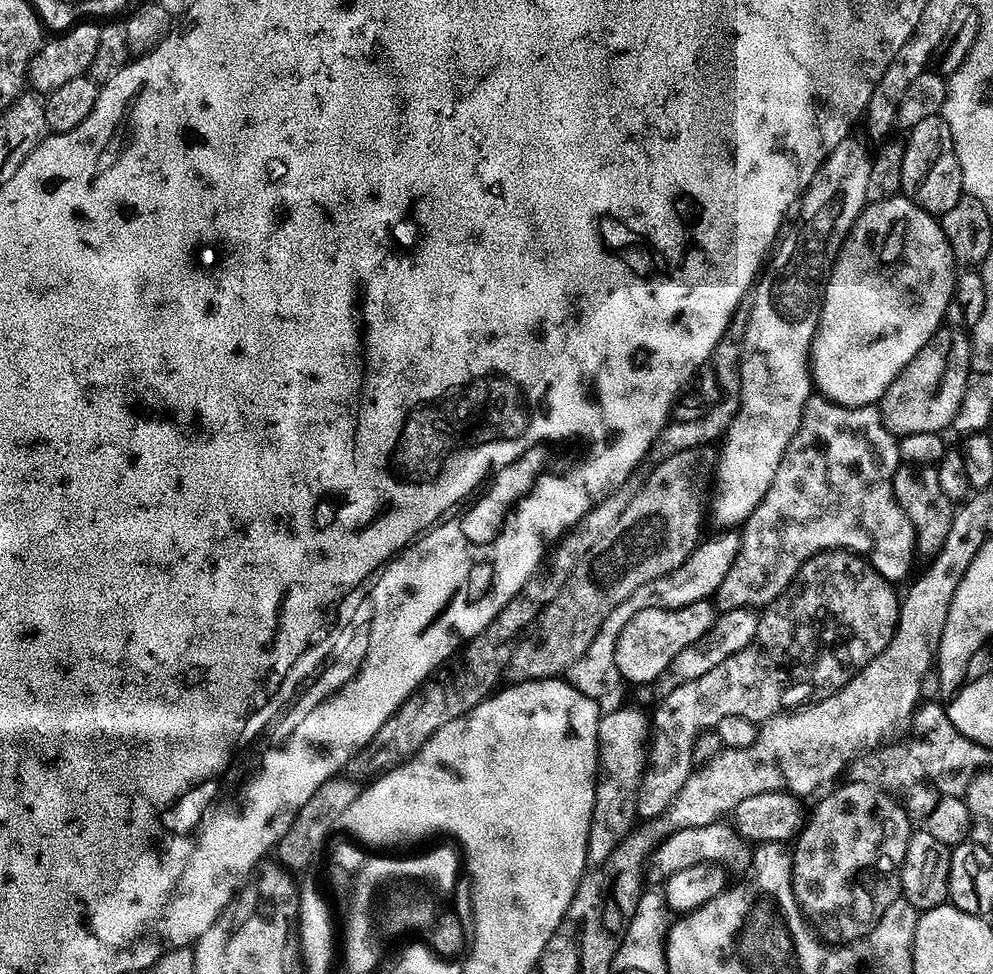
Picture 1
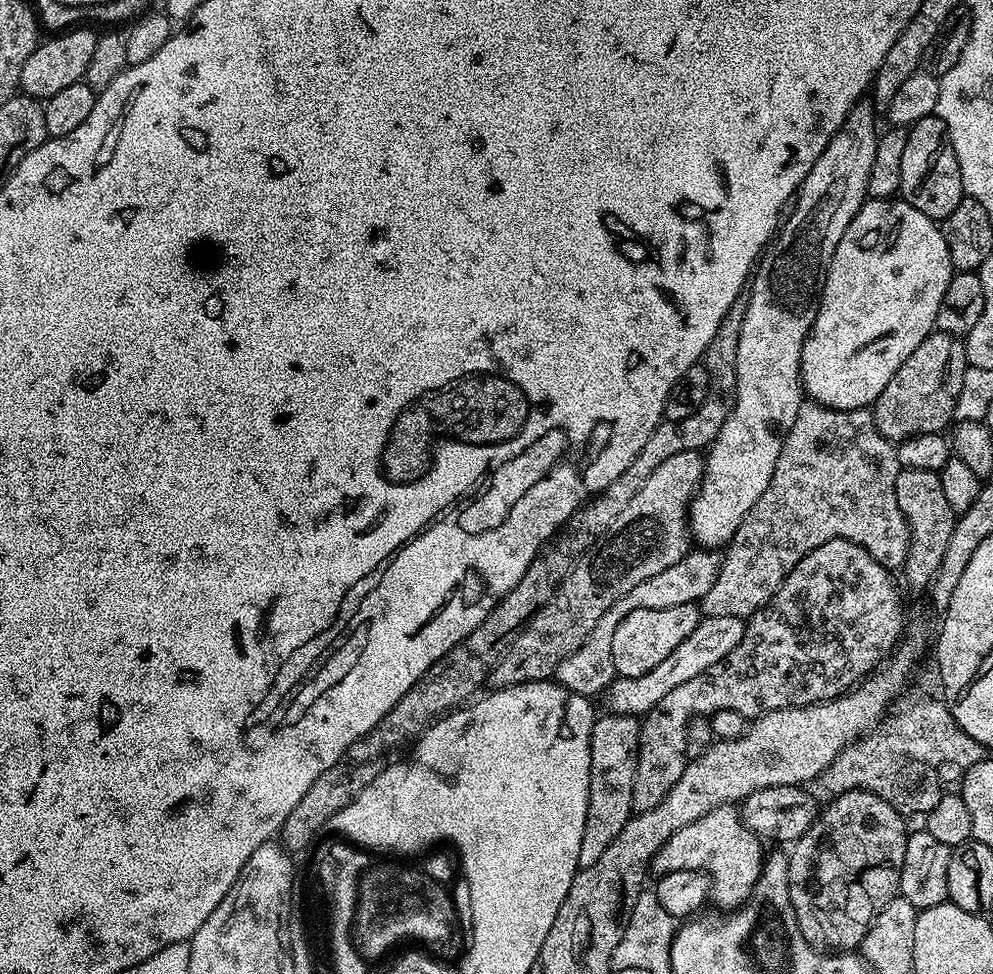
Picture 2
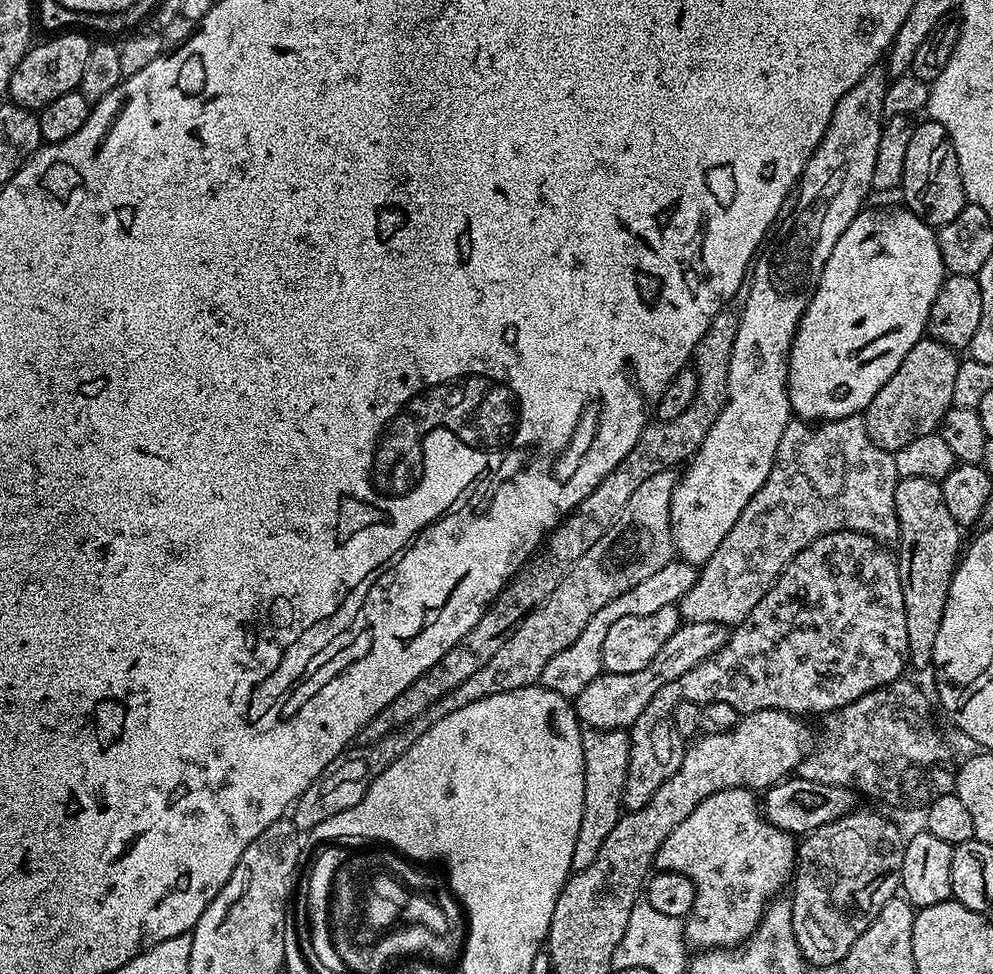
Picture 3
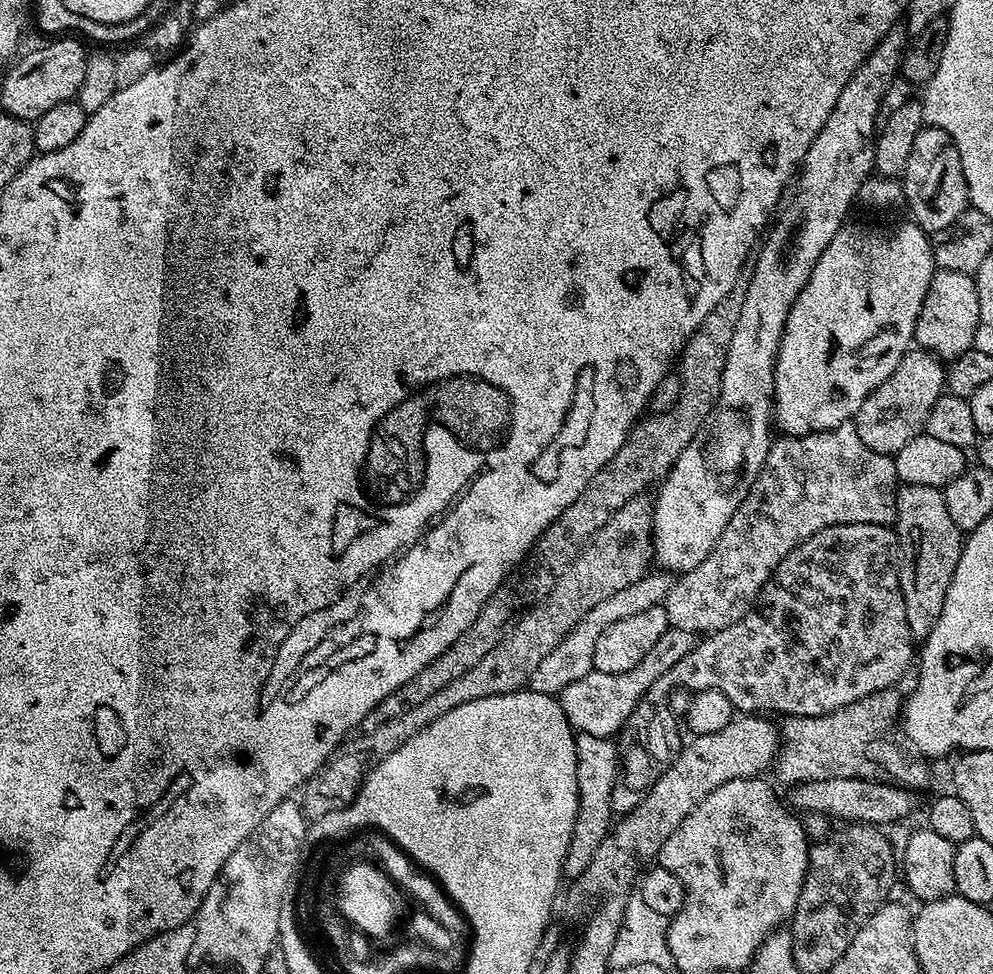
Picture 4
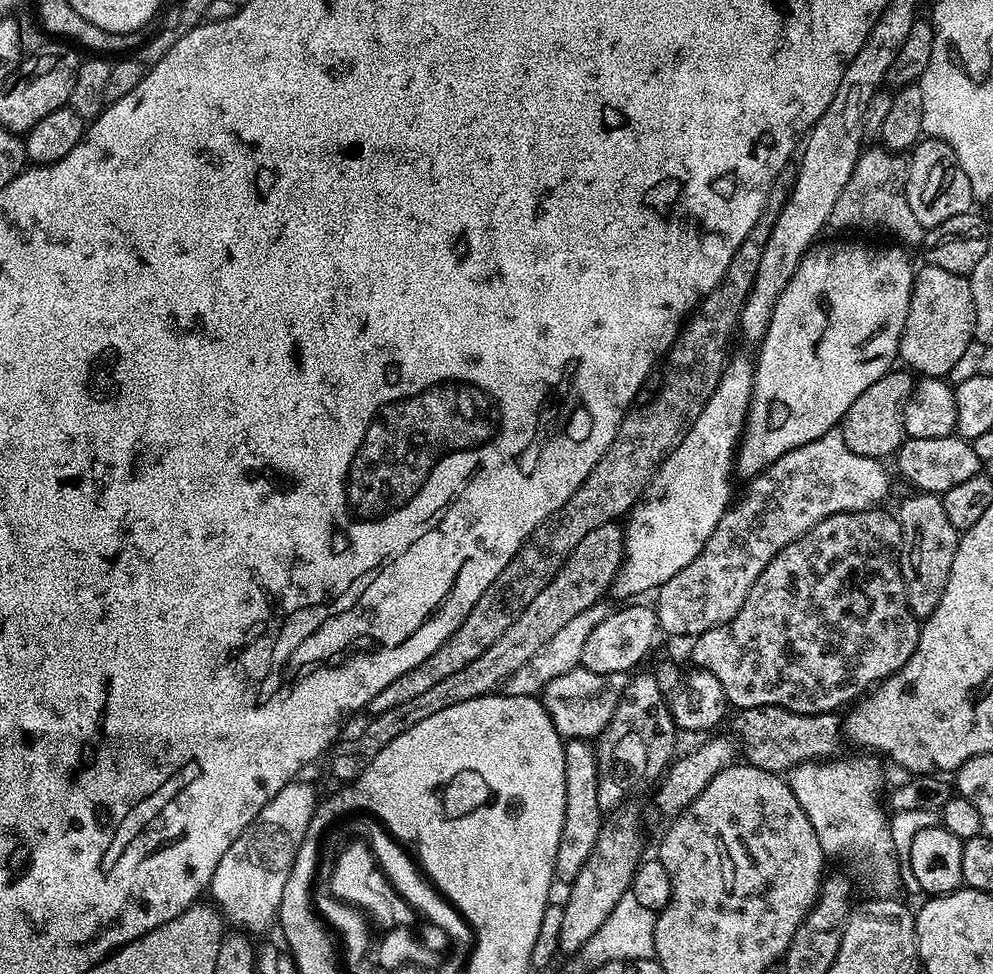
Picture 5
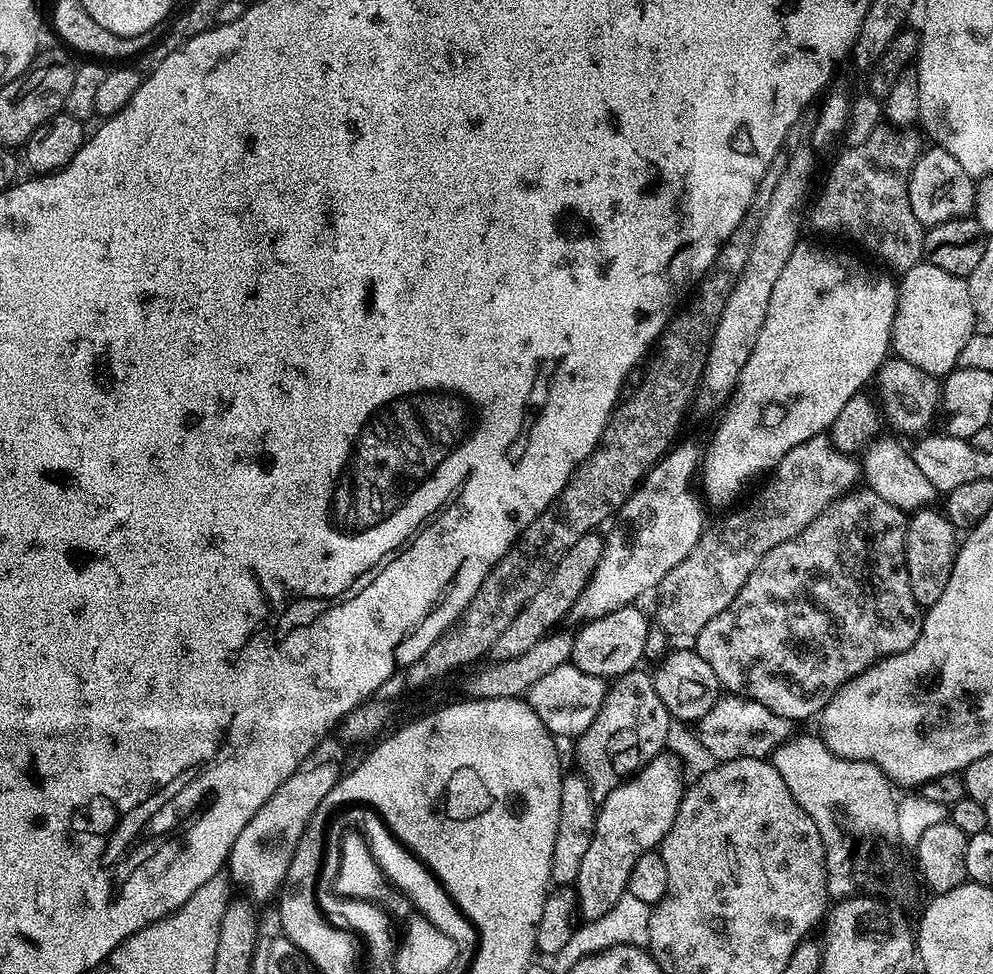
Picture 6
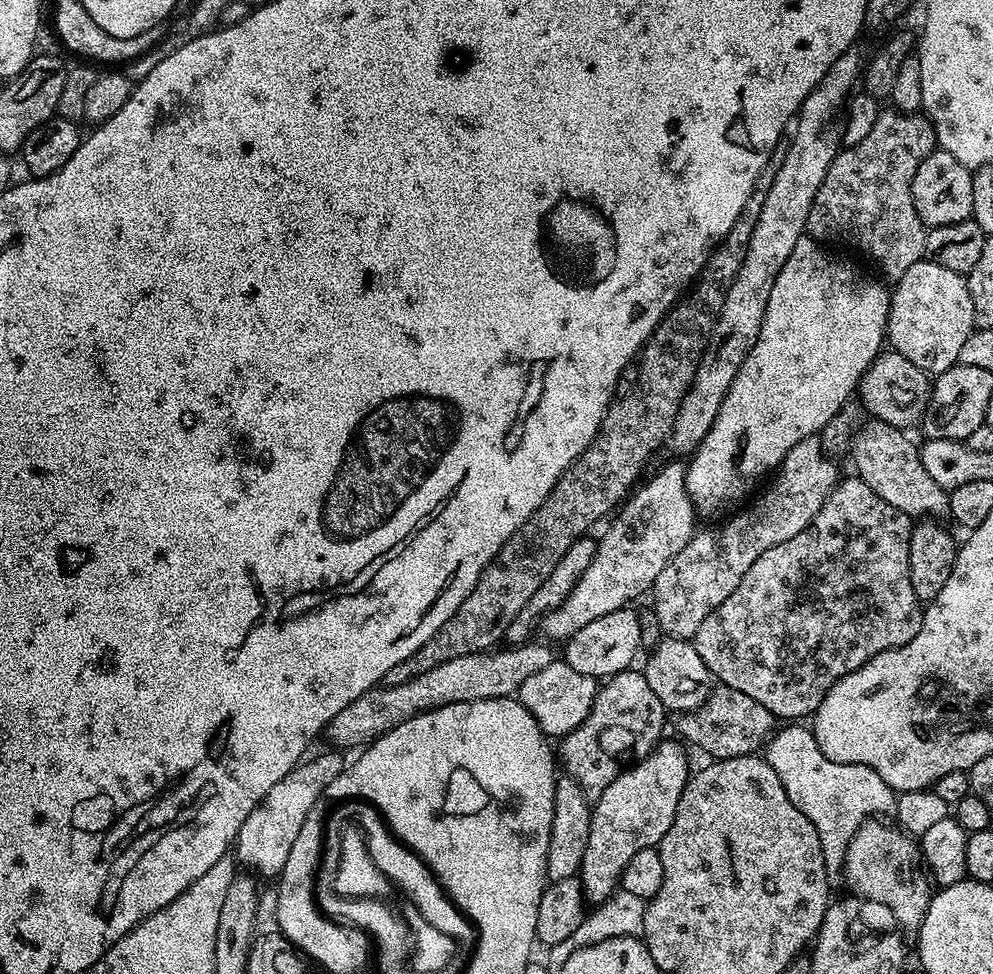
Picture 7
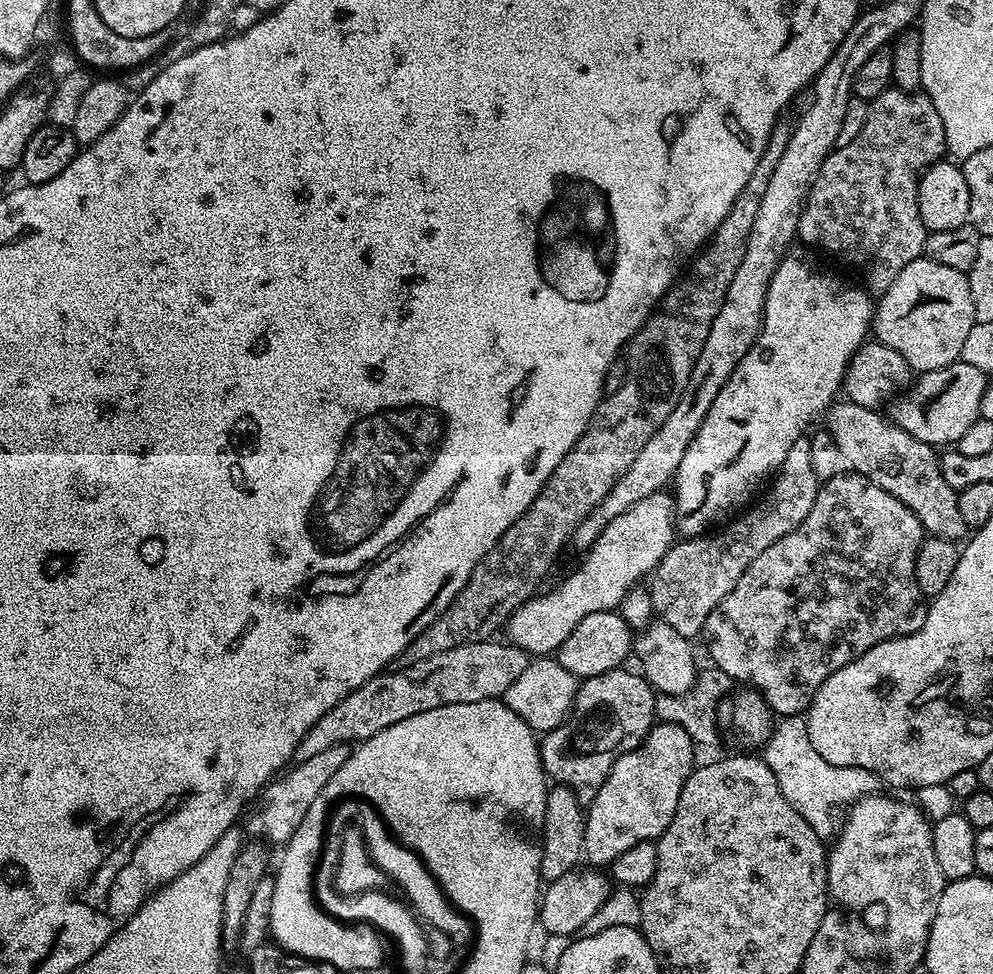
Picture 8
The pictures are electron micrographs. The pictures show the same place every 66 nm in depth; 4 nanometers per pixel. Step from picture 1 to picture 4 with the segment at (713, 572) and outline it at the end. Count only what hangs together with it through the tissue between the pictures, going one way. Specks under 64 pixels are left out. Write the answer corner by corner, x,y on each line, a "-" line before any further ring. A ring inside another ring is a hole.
663,571
655,572
626,586
626,590
618,590
618,594
613,594
611,598
598,602
598,606
593,606
586,613
586,618
582,618
582,622
578,622
578,626
574,626
574,630
570,630
570,634
566,634
566,638
562,638
562,642
558,642
558,646
554,646
554,650
550,650
546,658
542,658
542,662
538,662
538,670
530,674
527,687
538,694
556,696
562,690
566,690
570,682
578,682
578,678
586,678
586,674
593,672
594,646
598,646
598,638
602,638
602,634
610,625
622,618
630,618
630,614
642,614
642,610
663,605
674,580
671,575

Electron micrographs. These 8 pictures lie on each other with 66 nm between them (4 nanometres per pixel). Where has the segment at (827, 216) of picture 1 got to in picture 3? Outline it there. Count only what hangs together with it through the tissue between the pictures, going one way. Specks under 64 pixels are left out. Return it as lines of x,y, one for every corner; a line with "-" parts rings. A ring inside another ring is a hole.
877,66
865,74
862,82
854,86
854,90
842,94
838,106
834,106
830,126
826,126
826,134
822,134
822,142
818,142
799,178
798,191
791,205
792,213
783,217
784,225
782,220
779,225
780,233
779,228
775,233
776,241
772,245
769,243
759,253
751,269
750,298
746,298
744,307
739,309
738,338
734,338
734,350
730,354
728,401
718,414
714,426
710,426
702,446
695,456
687,461
683,469
684,476
682,472
670,498
674,552
687,564
702,566
712,557
714,550
718,550
718,545
722,543
722,538
726,538
734,522
738,522
738,514
746,510
746,502
750,502
750,498
754,498
754,494
762,490
762,482
766,482
774,466
778,442
782,442
782,434
794,416
788,397
788,356
792,352
792,343
800,319
803,318
822,278
826,258
830,258
830,250
834,250
838,238
842,238
842,230
846,230
846,226
850,226
850,222
854,222
856,215
865,207
864,199
867,198
868,192
873,191
874,158
878,158
880,129
886,119
884,99
889,83
887,71

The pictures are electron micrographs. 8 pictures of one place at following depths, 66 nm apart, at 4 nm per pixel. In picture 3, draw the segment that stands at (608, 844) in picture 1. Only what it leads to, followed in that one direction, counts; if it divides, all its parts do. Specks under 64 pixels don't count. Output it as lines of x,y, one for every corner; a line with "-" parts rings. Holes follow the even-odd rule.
590,728
582,731
582,754
584,755
584,805
582,826
578,826
578,842
574,842
572,872
581,872
598,858
606,834
614,830
624,808
624,787
628,777
628,765
634,759
634,740
622,728

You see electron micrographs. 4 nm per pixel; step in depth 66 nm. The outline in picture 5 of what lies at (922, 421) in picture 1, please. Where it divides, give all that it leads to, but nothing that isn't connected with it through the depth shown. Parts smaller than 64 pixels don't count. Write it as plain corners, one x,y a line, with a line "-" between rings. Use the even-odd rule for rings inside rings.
893,370
878,378
874,386
862,390
858,398
854,398
854,406
846,410
842,421
842,431
846,444
856,454
869,456
875,460
891,457
899,452
900,445
906,439
904,430
904,408
914,395
914,376
911,371

